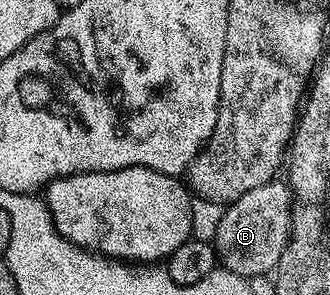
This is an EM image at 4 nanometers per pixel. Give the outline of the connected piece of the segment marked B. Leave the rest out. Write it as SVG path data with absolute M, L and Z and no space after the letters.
M284 182L263 184L254 190L246 190L236 200L231 201L224 208L214 237L214 249L222 267L234 274L249 278L264 276L267 272L269 275L275 269L290 235L290 213L293 203L292 189Z

